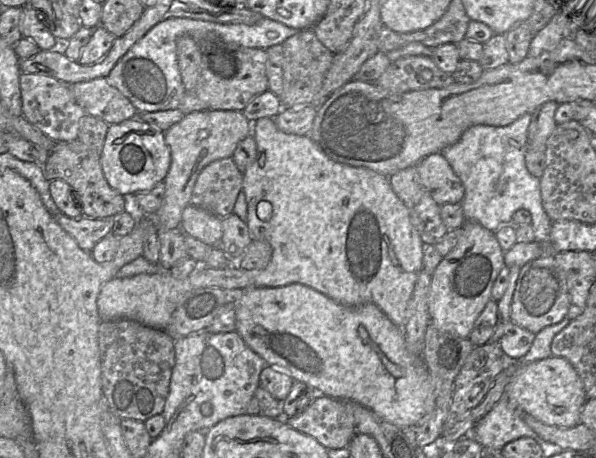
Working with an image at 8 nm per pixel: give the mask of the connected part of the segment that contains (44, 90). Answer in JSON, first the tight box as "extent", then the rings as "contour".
{"extent":[20,72,86,142],"contour":[[[22,72],[20,90],[22,115],[37,129],[56,142],[72,141],[78,138],[80,121],[86,115],[77,103],[70,84],[48,75]]]}

